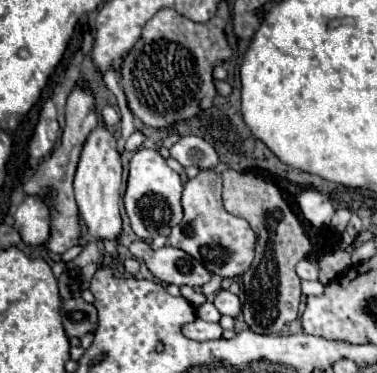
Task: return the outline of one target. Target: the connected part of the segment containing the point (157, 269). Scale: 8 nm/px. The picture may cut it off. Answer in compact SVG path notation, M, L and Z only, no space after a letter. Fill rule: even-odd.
M139 240L130 245L130 253L136 259L142 259L152 275L162 283L172 283L178 287L202 287L210 281L210 273L182 249L170 245L152 249L146 241Z

